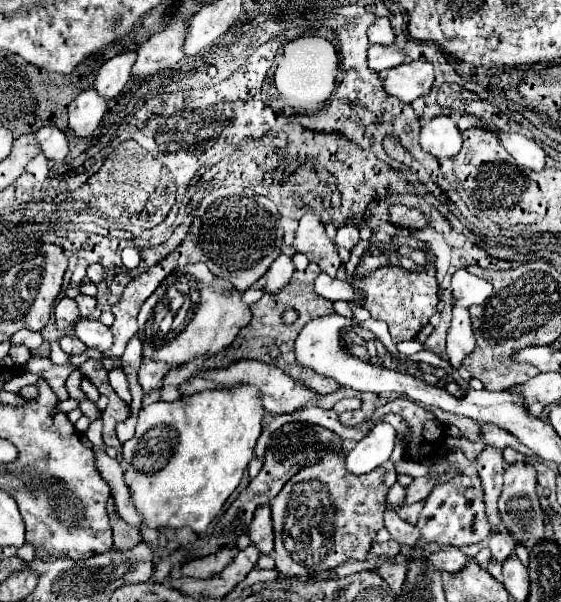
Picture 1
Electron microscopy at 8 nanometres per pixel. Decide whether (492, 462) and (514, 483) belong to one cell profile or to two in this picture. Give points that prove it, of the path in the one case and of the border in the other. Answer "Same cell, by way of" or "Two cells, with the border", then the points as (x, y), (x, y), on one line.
Two cells, with the border (501, 528), (501, 517), (498, 511), (498, 499), (501, 495), (502, 487), (504, 484), (504, 471), (506, 470), (506, 463)

